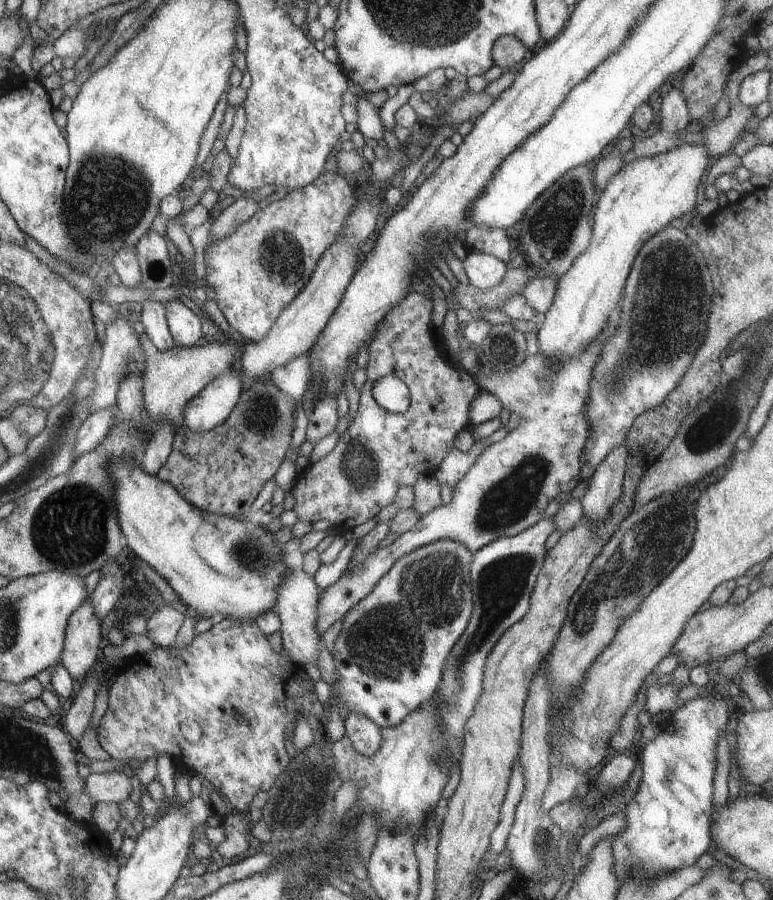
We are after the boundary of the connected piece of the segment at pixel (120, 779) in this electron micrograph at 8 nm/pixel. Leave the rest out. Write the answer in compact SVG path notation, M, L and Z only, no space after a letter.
M122 771L91 773L85 780L85 791L96 802L121 803L130 799L131 776Z

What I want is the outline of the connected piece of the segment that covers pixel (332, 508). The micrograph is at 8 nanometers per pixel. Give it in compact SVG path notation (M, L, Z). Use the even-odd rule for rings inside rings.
M410 293L398 306L395 306L386 318L379 322L377 332L369 342L369 363L367 380L360 393L360 405L354 422L343 436L339 436L334 450L320 462L310 464L295 480L291 493L296 498L293 510L300 521L312 522L326 518L338 531L352 530L358 524L366 522L389 505L396 496L400 485L413 486L420 474L434 474L444 457L454 447L456 435L469 427L467 412L470 402L480 392L478 383L462 366L448 359L440 335L432 326L432 296ZM386 375L397 376L408 385L411 403L403 413L391 413L384 410L374 398L372 387L375 380Z

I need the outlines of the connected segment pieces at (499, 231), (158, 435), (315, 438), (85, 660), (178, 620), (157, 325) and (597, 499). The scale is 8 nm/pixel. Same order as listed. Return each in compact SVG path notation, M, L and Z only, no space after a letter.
M485 224L470 226L464 246L470 252L488 253L510 264L510 240L505 228Z
M158 423L155 431L148 441L144 456L142 456L141 467L151 475L166 462L170 454L175 428L170 423Z
M328 394L326 397L318 398L316 406L308 415L309 423L306 431L306 440L316 445L324 436L328 436L335 430L338 424L338 414L336 409L338 404L336 399L332 399Z
M90 598L84 599L69 616L60 662L74 679L84 680L86 673L96 667L94 661L99 654L102 632L100 623Z
M167 604L147 620L146 636L156 647L172 647L186 617L187 611L177 610Z
M145 301L142 303L142 324L150 342L162 352L176 346L172 338L163 302Z
M624 444L618 445L596 466L597 469L589 480L590 486L580 499L583 516L590 521L604 521L611 508L620 500L628 453Z

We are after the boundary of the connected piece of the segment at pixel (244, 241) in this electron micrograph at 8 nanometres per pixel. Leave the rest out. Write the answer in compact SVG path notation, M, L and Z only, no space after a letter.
M324 170L316 180L256 211L247 221L240 223L232 234L205 246L207 283L216 291L214 300L228 324L253 341L263 339L283 308L304 288L324 251L340 235L346 217L355 205L352 186L340 172Z

